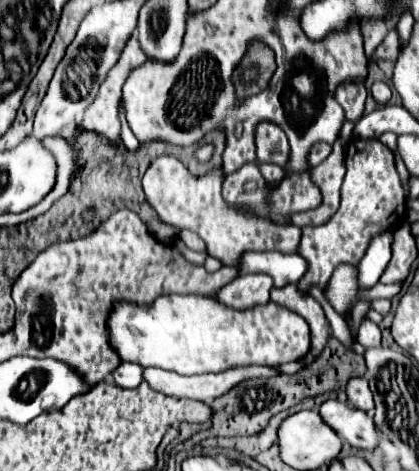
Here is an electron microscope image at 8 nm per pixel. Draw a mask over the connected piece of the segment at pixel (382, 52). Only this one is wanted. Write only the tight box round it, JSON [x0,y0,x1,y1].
[369,31,399,61]

